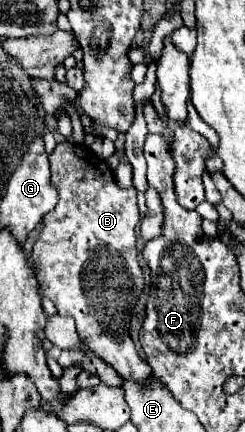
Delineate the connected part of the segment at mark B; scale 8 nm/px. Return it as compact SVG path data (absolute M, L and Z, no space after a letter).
M61 142L49 160L51 184L57 190L59 202L55 210L43 218L43 228L33 244L33 262L35 272L39 274L39 290L43 296L55 302L59 316L71 316L75 320L81 340L105 362L109 362L121 378L147 384L151 378L151 366L139 358L129 336L131 310L137 298L143 294L143 272L139 268L135 248L135 226L139 224L135 188L121 190L107 164L83 146Z

